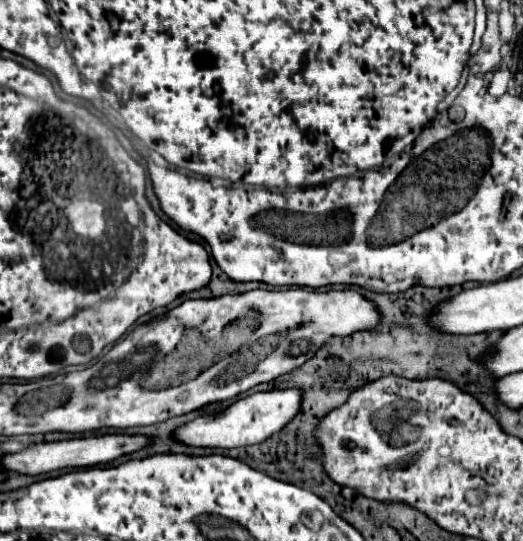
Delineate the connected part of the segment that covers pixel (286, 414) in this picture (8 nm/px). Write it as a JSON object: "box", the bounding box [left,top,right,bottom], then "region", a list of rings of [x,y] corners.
{"box":[173,389,301,449],"region":[[[275,389],[267,393],[253,393],[245,399],[235,401],[231,407],[217,415],[201,415],[189,423],[183,423],[173,431],[173,439],[177,443],[189,445],[189,447],[213,447],[213,449],[233,449],[233,447],[245,447],[253,443],[261,443],[269,439],[275,431],[285,427],[301,407],[301,391],[299,389]]]}

